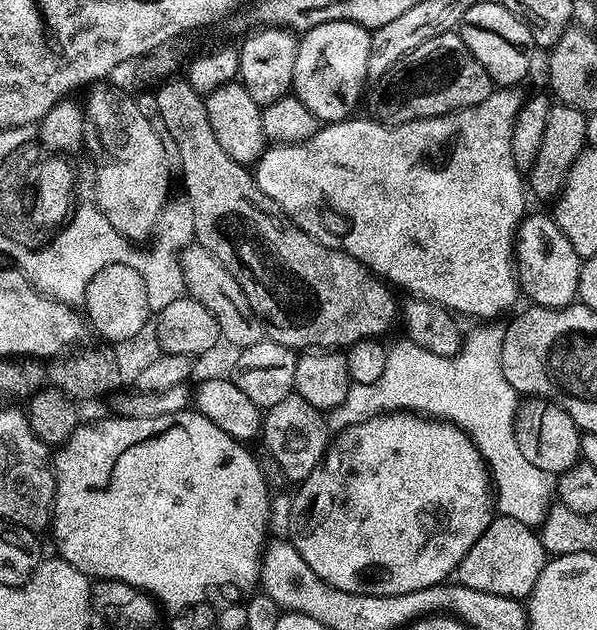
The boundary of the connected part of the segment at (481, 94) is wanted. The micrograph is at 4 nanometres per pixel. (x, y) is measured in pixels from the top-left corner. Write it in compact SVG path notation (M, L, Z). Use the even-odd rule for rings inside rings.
M455 31L425 39L425 43L404 53L397 63L386 66L374 85L375 90L367 101L370 116L386 126L440 117L457 109L473 107L493 91L493 82L485 67L473 59L469 47L465 47Z

